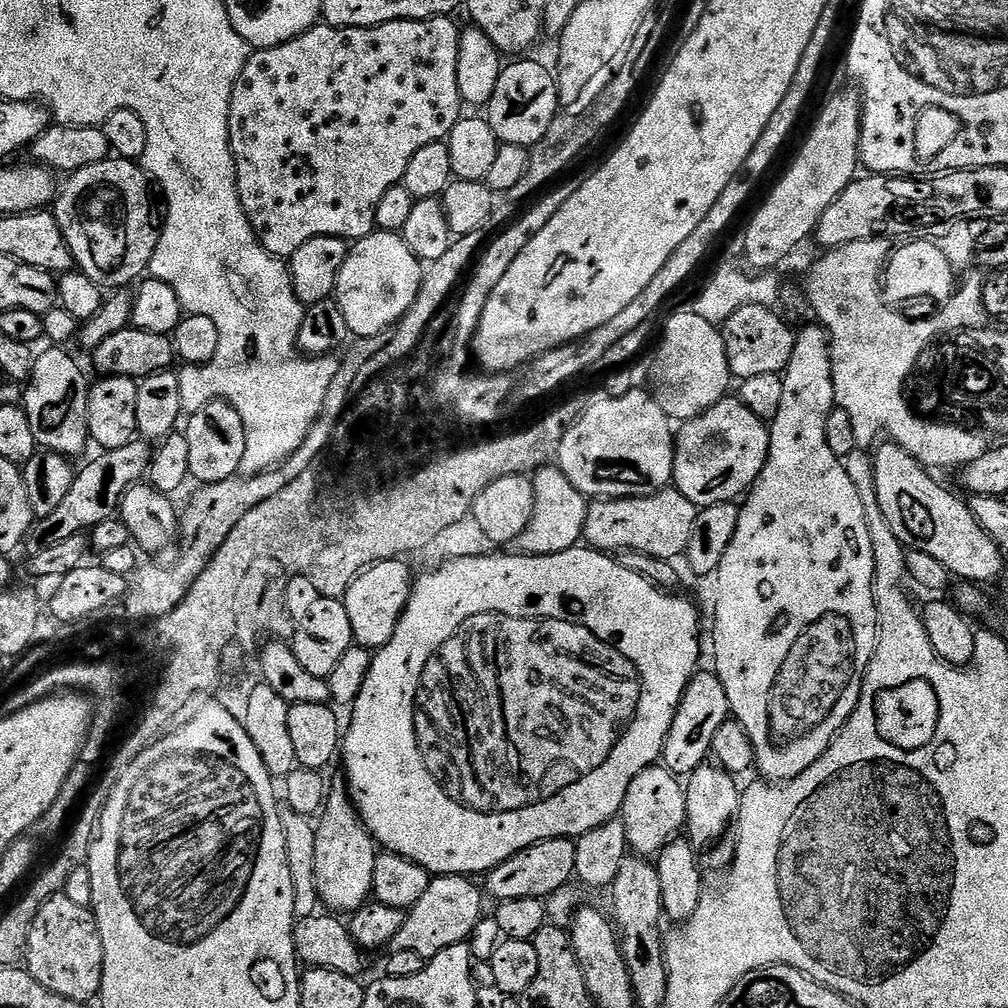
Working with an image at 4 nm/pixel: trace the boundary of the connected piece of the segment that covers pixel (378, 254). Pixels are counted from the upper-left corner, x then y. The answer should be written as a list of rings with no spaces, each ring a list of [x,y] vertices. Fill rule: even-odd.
[[[377,230],[355,241],[348,249],[334,293],[349,333],[356,338],[380,336],[399,324],[416,301],[421,275],[422,262],[406,246],[403,235]]]

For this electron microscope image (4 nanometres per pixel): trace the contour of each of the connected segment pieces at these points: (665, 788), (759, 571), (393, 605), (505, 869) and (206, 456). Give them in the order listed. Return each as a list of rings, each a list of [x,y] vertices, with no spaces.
[[[653,766],[642,770],[630,790],[626,790],[622,819],[626,826],[628,847],[635,855],[645,858],[655,857],[669,841],[685,831],[686,814],[685,785],[663,766]]]
[[[811,323],[796,332],[794,354],[785,366],[784,393],[782,406],[778,414],[770,421],[770,450],[762,474],[752,483],[739,505],[738,526],[722,562],[714,573],[716,580],[716,621],[712,624],[712,656],[716,659],[714,671],[726,690],[728,711],[742,726],[742,730],[752,743],[752,759],[755,771],[760,771],[765,781],[787,782],[798,778],[832,744],[832,739],[844,729],[844,723],[850,719],[858,706],[860,691],[864,685],[864,676],[868,672],[868,663],[876,649],[876,607],[872,583],[876,579],[876,549],[874,532],[869,526],[868,516],[864,513],[864,500],[860,497],[860,488],[852,481],[850,473],[844,469],[845,461],[830,450],[826,442],[826,418],[830,418],[833,408],[837,407],[834,392],[834,374],[831,370],[831,346],[828,333],[819,323]]]
[[[403,559],[387,560],[371,564],[346,590],[344,609],[350,618],[352,639],[359,647],[375,650],[386,646],[394,638],[394,630],[400,621],[400,615],[406,610],[412,593],[414,572],[407,568]]]
[[[544,840],[540,844],[530,846],[518,854],[502,862],[493,872],[487,873],[487,895],[499,902],[510,898],[534,898],[539,900],[553,896],[559,888],[569,887],[576,875],[576,840]]]
[[[215,400],[202,406],[202,410],[191,413],[187,420],[188,428],[186,427],[184,437],[186,443],[190,445],[189,477],[193,481],[197,480],[197,485],[200,486],[211,486],[231,481],[232,475],[237,475],[240,472],[242,454],[246,454],[246,426],[242,426],[242,418],[238,418],[238,410],[234,410],[234,406],[230,406],[225,400]]]

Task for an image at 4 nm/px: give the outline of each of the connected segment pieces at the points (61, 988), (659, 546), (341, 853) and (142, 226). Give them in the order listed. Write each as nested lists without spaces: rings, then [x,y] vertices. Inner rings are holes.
[[[64,895],[52,896],[38,910],[30,926],[28,946],[23,963],[28,973],[46,990],[62,998],[95,1001],[100,994],[104,973],[102,934],[98,934],[98,922],[91,908],[77,906]]]
[[[674,486],[663,488],[652,496],[627,496],[621,500],[596,498],[589,503],[586,522],[584,523],[583,539],[587,547],[594,548],[605,554],[619,554],[622,552],[641,552],[650,554],[654,558],[672,560],[676,555],[687,553],[688,543],[696,530],[696,513],[698,509],[690,498],[686,498]]]
[[[343,779],[332,780],[324,807],[314,824],[314,886],[316,897],[325,909],[336,914],[357,912],[369,903],[374,882],[374,862],[378,845],[360,821],[356,806],[348,794],[348,785]]]
[[[109,158],[102,162],[98,162],[94,166],[86,166],[82,170],[71,173],[65,180],[68,181],[66,181],[65,184],[63,181],[62,187],[59,189],[58,195],[54,201],[54,215],[58,222],[58,226],[62,230],[62,234],[66,238],[66,242],[70,246],[75,267],[79,269],[79,271],[87,274],[94,283],[101,286],[107,286],[107,284],[116,284],[112,286],[128,286],[131,280],[133,280],[133,282],[139,281],[141,277],[148,272],[148,263],[154,254],[158,239],[157,225],[152,225],[152,196],[148,193],[148,184],[150,185],[150,180],[143,167],[141,167],[139,163],[131,160]]]

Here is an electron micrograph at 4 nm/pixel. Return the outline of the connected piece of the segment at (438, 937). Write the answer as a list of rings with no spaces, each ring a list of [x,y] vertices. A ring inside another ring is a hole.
[[[436,876],[429,879],[426,894],[418,898],[413,908],[407,909],[404,924],[394,934],[390,948],[392,952],[414,950],[414,954],[431,958],[442,954],[455,944],[463,944],[468,935],[480,924],[480,911],[485,897],[476,889],[477,881],[466,876]]]

